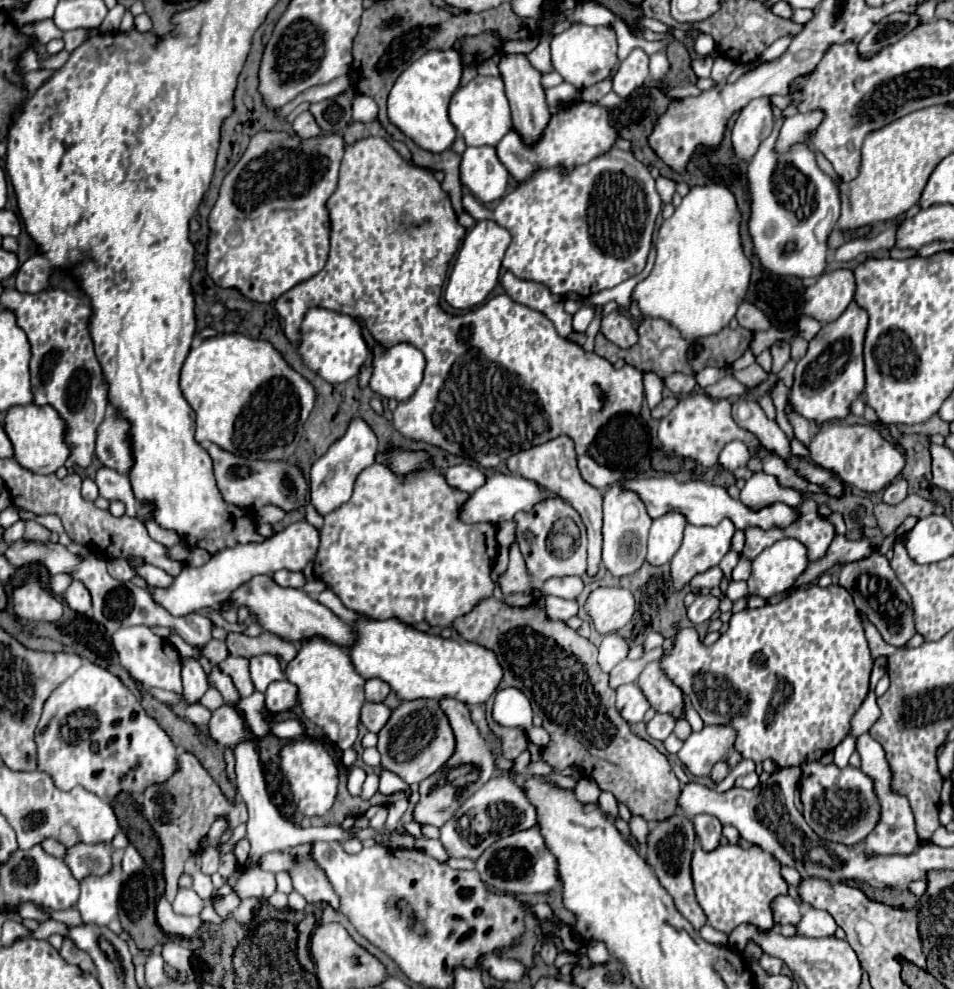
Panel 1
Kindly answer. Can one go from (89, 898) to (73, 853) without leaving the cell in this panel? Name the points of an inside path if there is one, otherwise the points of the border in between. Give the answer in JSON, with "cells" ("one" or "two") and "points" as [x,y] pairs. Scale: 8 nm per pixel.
{"cells":"two","points":[[79,880],[82,880],[84,877],[90,876],[91,874],[94,874],[95,876],[102,876],[109,872],[111,867],[111,854],[113,848]]}

